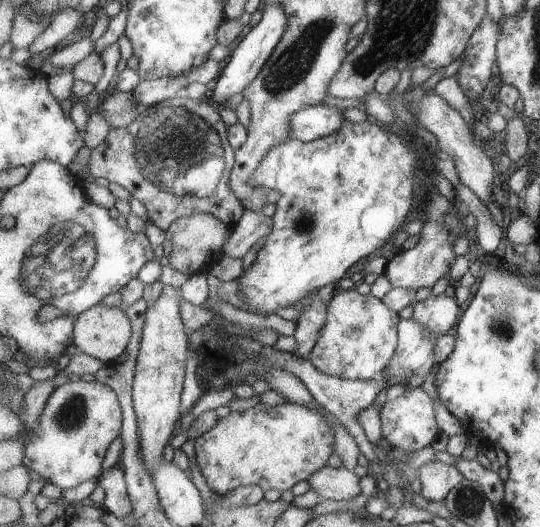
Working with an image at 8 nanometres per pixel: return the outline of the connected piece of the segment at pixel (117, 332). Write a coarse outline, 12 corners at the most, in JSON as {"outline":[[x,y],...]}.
{"outline":[[97,304],[75,322],[82,353],[112,364],[129,346],[123,306]]}

